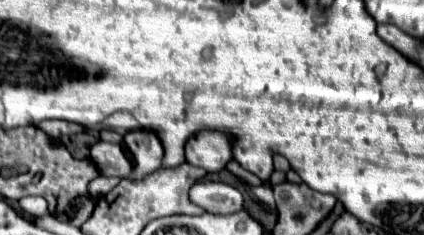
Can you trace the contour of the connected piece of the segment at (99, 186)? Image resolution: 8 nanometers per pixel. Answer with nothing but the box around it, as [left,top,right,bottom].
[88,177,120,203]

